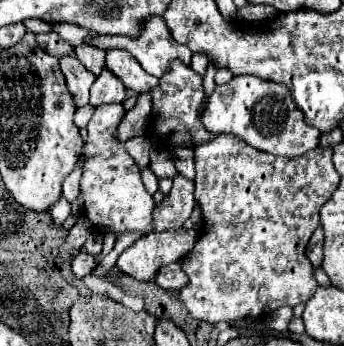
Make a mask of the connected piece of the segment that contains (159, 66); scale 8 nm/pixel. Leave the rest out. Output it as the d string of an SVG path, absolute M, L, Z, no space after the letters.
M150 17L144 23L140 37L136 39L114 35L114 37L92 39L92 45L104 51L114 47L130 51L136 57L136 61L142 65L142 69L154 77L162 77L170 69L170 63L174 59L184 61L184 65L190 65L190 59L192 59L192 51L186 45L180 45L174 41L162 17Z

